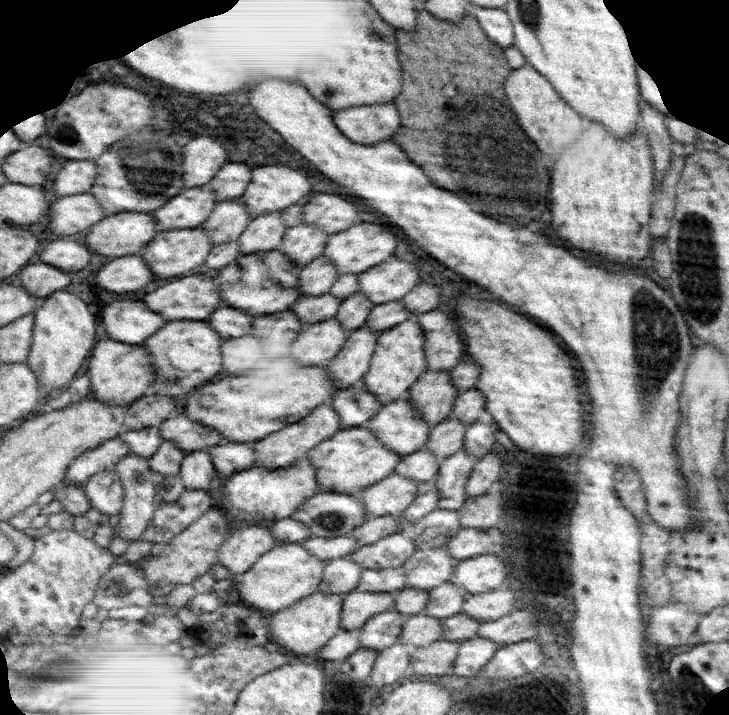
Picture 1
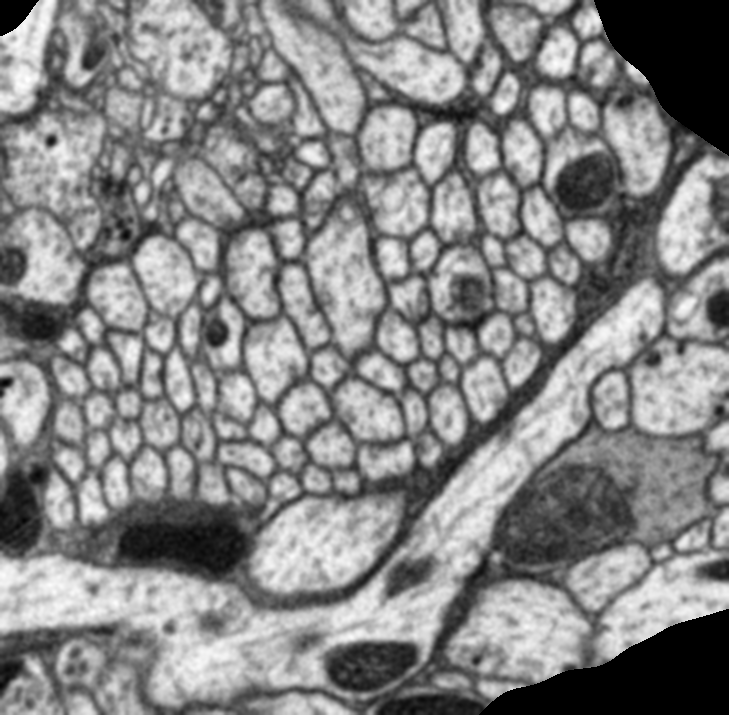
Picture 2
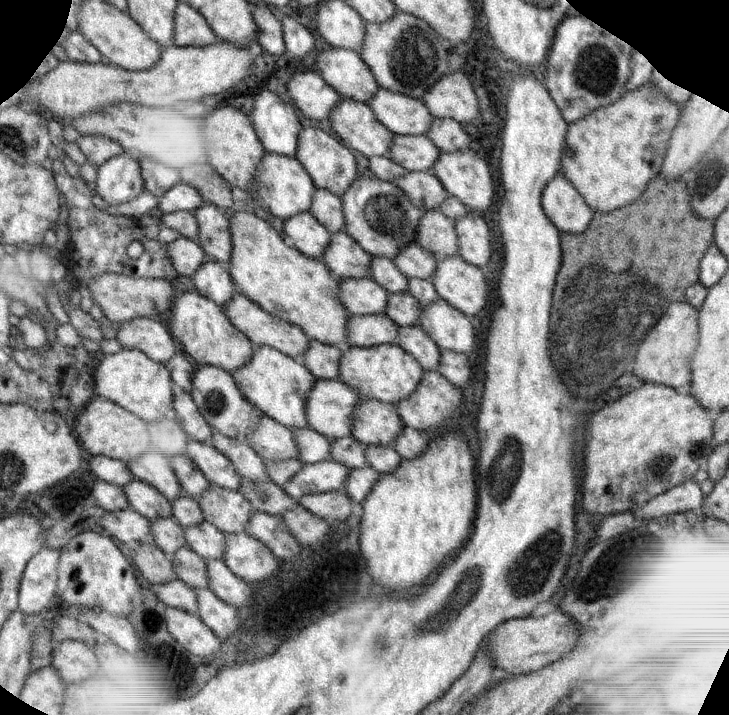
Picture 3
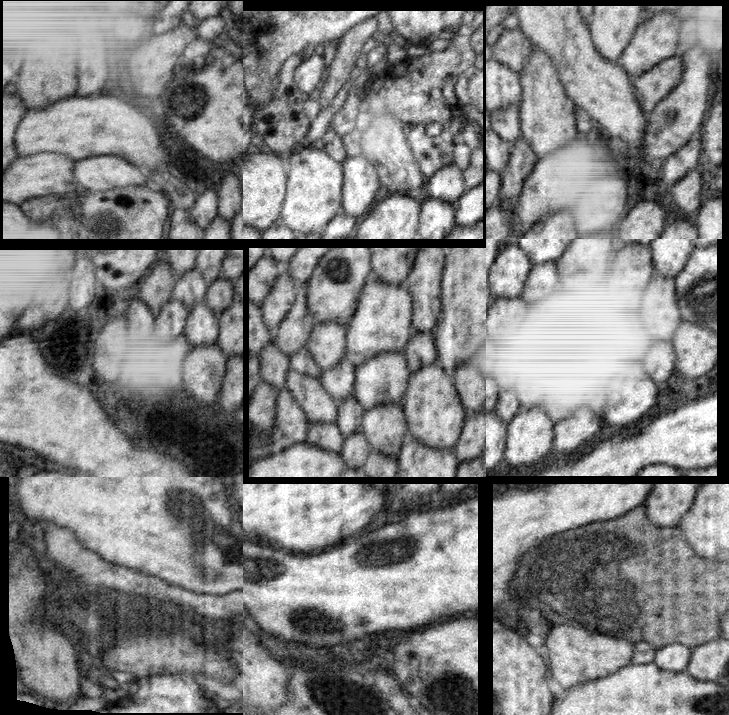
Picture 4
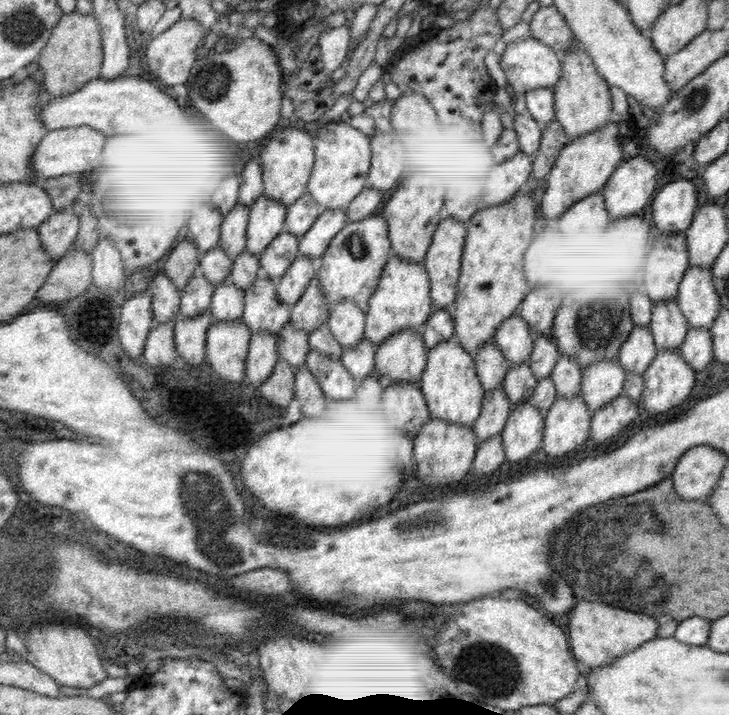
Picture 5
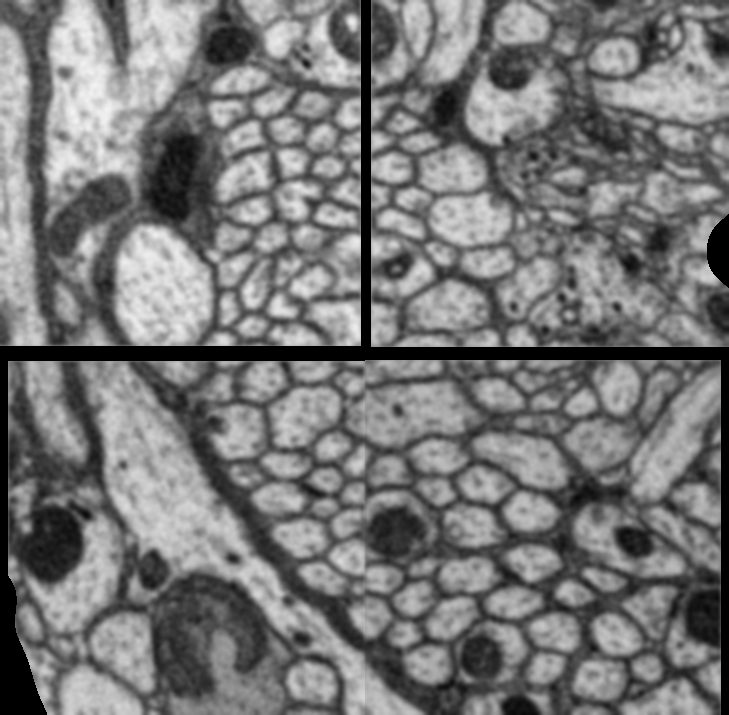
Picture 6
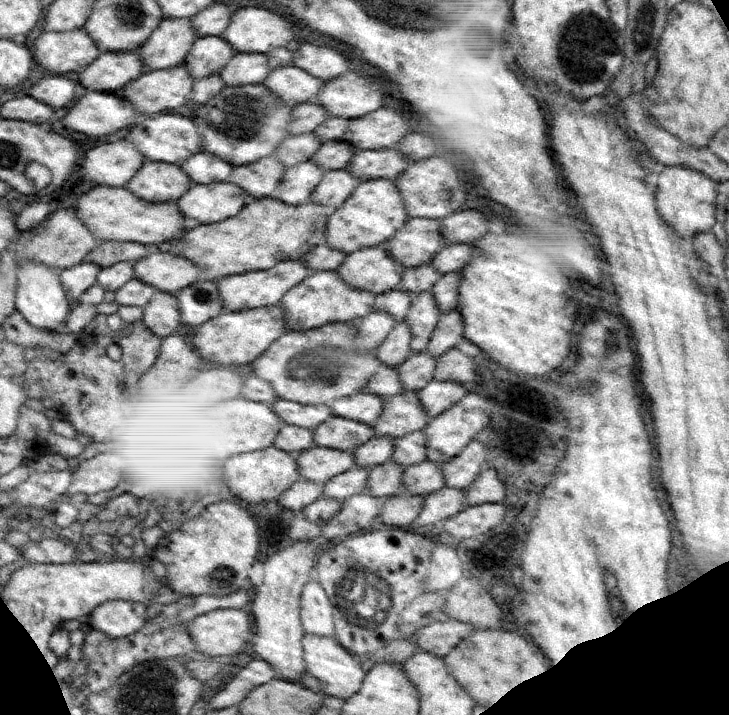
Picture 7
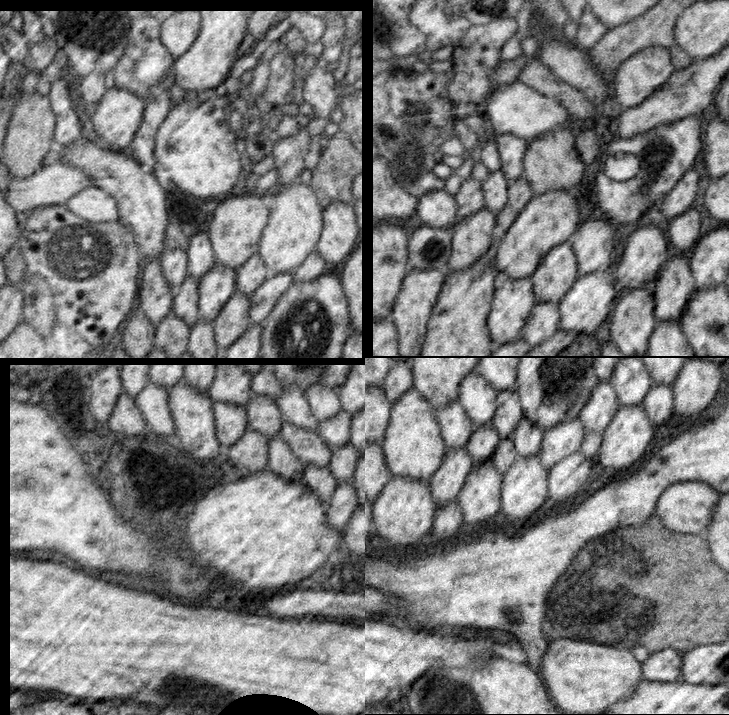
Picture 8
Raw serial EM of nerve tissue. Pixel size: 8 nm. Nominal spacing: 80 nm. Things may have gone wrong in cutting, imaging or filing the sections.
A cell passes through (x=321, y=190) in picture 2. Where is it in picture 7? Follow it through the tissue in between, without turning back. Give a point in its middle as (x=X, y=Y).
(x=166, y=273)

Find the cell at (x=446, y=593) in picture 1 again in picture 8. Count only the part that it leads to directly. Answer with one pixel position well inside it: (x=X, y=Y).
(x=199, y=371)

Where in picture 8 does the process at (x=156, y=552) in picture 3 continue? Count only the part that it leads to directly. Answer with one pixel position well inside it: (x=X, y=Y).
(x=139, y=339)

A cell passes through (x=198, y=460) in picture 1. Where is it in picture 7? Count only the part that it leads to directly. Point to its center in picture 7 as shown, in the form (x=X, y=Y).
(x=161, y=314)

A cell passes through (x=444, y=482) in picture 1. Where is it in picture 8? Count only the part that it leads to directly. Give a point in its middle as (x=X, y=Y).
(x=306, y=444)

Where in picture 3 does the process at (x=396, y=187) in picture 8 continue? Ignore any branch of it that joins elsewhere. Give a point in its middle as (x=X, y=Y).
(x=122, y=298)

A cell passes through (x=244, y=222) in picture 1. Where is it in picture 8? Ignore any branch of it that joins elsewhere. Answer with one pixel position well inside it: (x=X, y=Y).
(x=630, y=380)

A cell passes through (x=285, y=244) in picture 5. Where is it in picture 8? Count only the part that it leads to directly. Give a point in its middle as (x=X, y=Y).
(x=234, y=319)

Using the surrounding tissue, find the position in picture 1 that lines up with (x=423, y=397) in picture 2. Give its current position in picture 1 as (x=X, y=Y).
(x=382, y=305)

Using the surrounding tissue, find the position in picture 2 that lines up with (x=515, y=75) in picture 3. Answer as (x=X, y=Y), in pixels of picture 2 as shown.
(x=657, y=264)

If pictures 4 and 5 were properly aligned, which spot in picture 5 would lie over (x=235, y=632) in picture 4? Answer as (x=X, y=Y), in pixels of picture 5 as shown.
(x=251, y=614)

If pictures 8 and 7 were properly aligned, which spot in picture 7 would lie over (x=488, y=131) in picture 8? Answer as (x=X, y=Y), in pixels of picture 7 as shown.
(x=73, y=307)

